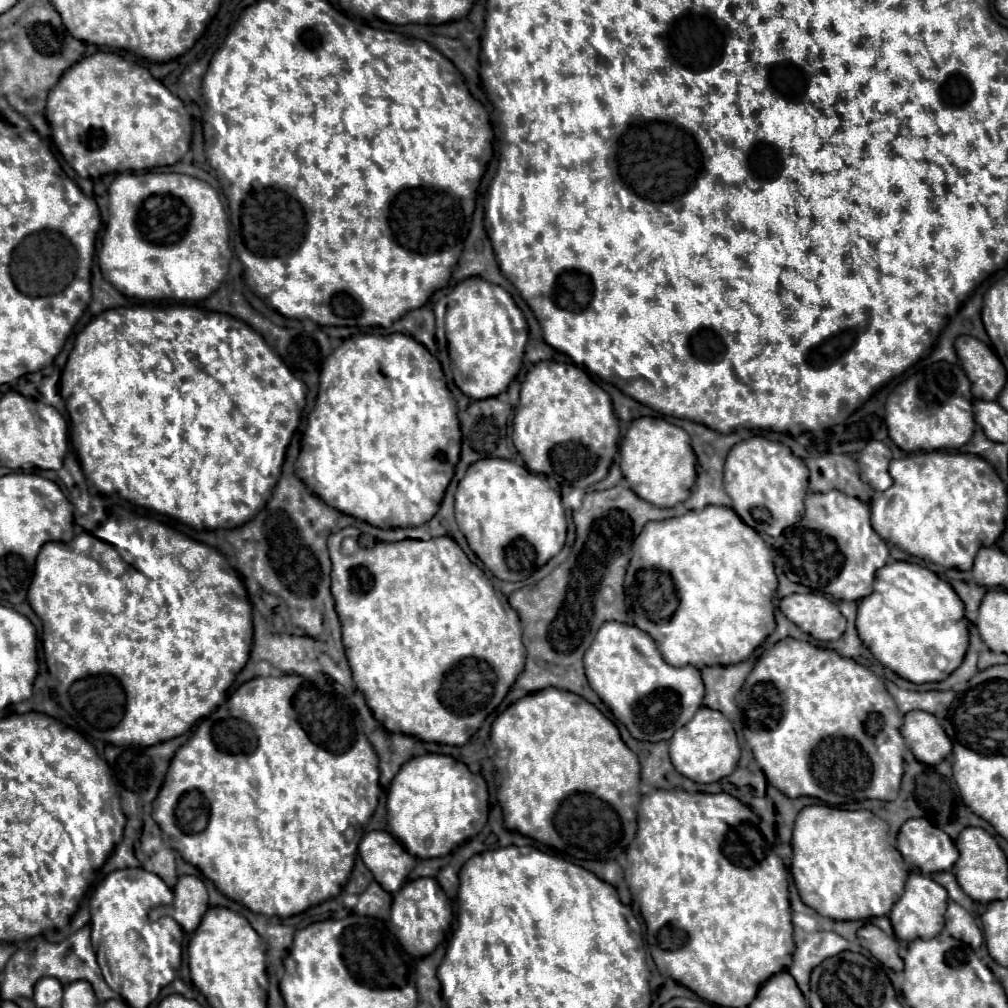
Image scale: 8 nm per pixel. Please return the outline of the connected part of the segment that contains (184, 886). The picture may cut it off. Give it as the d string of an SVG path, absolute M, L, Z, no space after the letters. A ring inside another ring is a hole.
M179 876L173 892L173 918L185 932L193 932L209 908L207 888L197 876Z

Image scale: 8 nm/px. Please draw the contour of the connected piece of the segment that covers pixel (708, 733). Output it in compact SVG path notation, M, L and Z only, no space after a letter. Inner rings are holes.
M701 706L697 714L673 734L669 740L669 754L675 770L697 784L717 782L729 776L739 762L739 742L731 722L717 710Z

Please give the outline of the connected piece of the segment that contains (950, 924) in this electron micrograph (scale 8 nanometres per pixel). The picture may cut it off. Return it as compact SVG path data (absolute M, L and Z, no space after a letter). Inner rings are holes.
M949 902L945 918L947 918L945 930L947 930L953 938L969 944L971 948L979 948L979 946L981 946L983 934L981 934L981 930L979 930L979 926L975 924L973 916L971 916L963 906L959 906L957 902Z

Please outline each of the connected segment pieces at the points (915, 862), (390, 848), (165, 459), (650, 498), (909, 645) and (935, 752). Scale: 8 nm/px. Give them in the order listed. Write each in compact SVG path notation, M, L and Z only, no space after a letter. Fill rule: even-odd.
M913 818L907 820L897 836L897 850L901 852L903 860L915 868L921 868L925 874L931 872L943 872L943 870L951 870L953 864L959 858L959 852L953 844L953 840L937 826L933 826L929 820L925 818Z
M385 830L365 834L359 844L359 854L375 880L387 892L397 892L415 866L415 858Z
M186 304L169 306L133 306L111 308L96 316L89 326L77 336L65 370L60 378L60 394L66 404L71 424L71 442L77 450L79 464L101 494L117 494L137 506L157 510L173 516L199 530L237 528L249 522L271 498L271 492L281 474L281 464L293 432L299 426L301 410L305 406L305 384L291 374L281 358L271 350L263 336L249 324L221 312L211 312L199 306Z
M643 416L633 420L625 438L621 440L621 472L631 490L645 502L661 508L673 508L685 502L697 478L697 460L691 448L689 434L663 418Z
M891 562L877 570L873 592L859 602L857 632L863 644L883 666L891 668L895 674L913 684L945 680L963 662L969 644L967 618L961 598L929 568L913 562Z
M913 710L905 714L901 734L913 756L923 764L935 766L951 754L949 736L945 734L937 718L929 712Z

